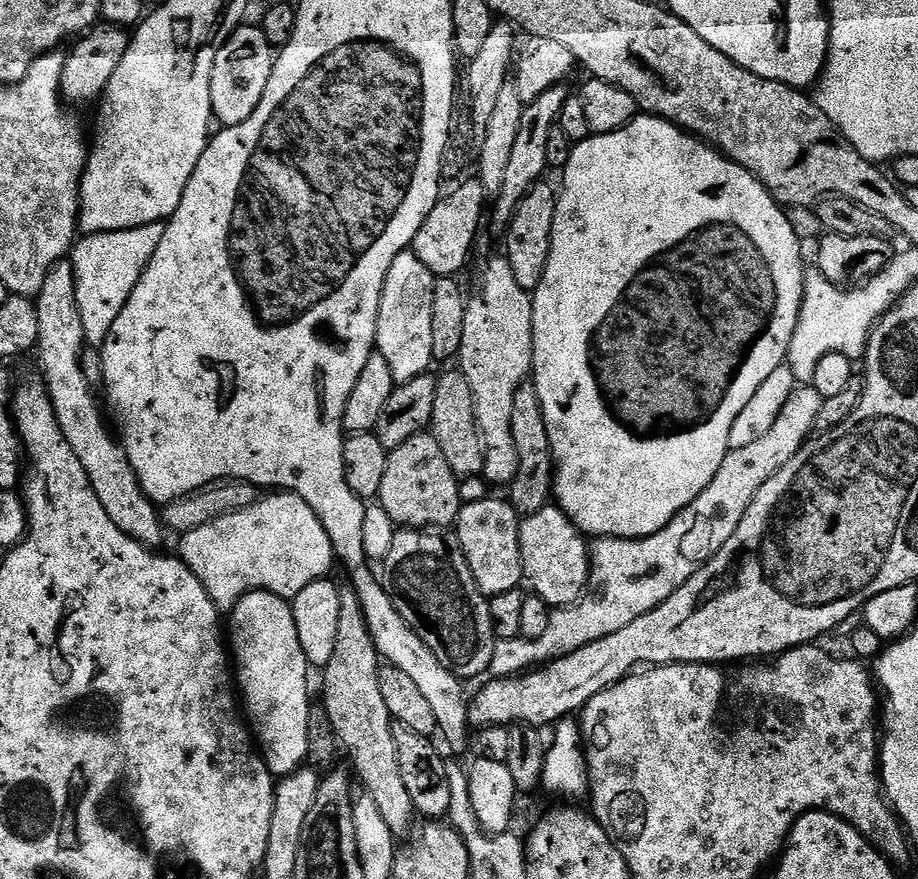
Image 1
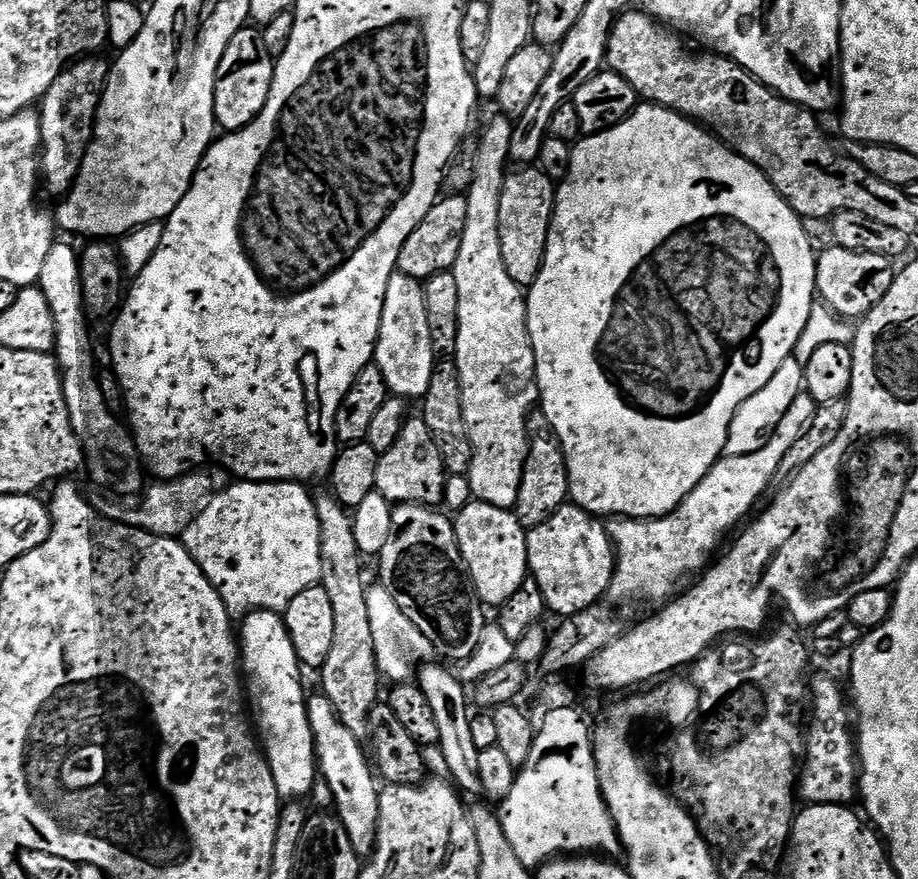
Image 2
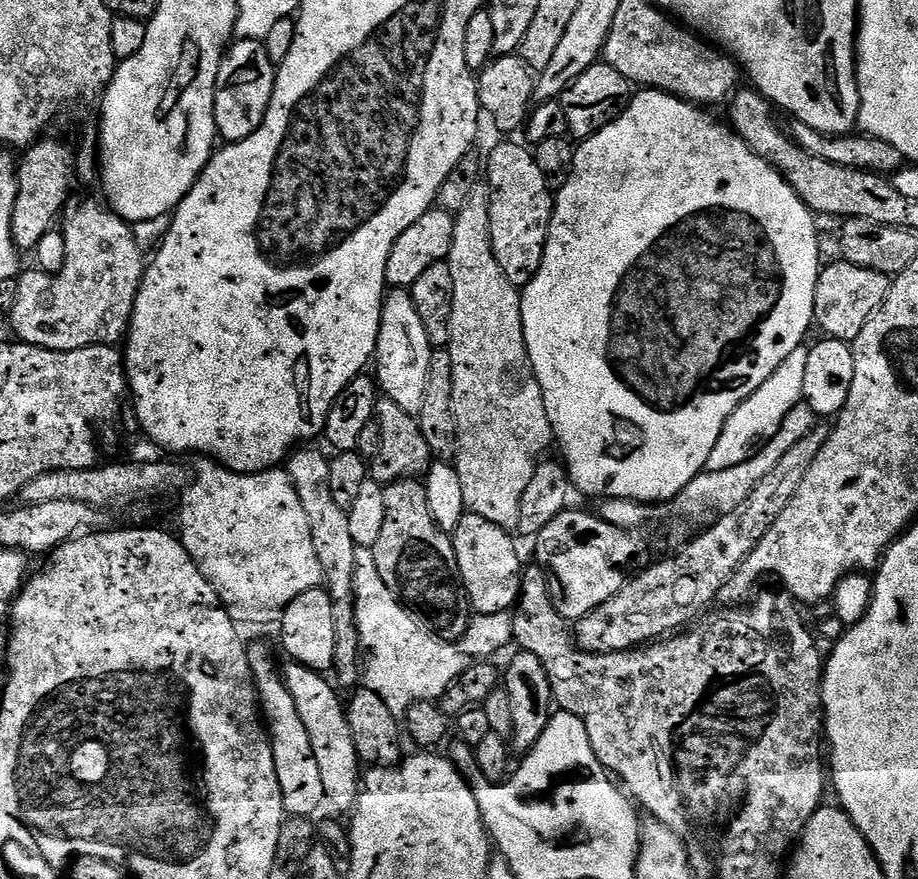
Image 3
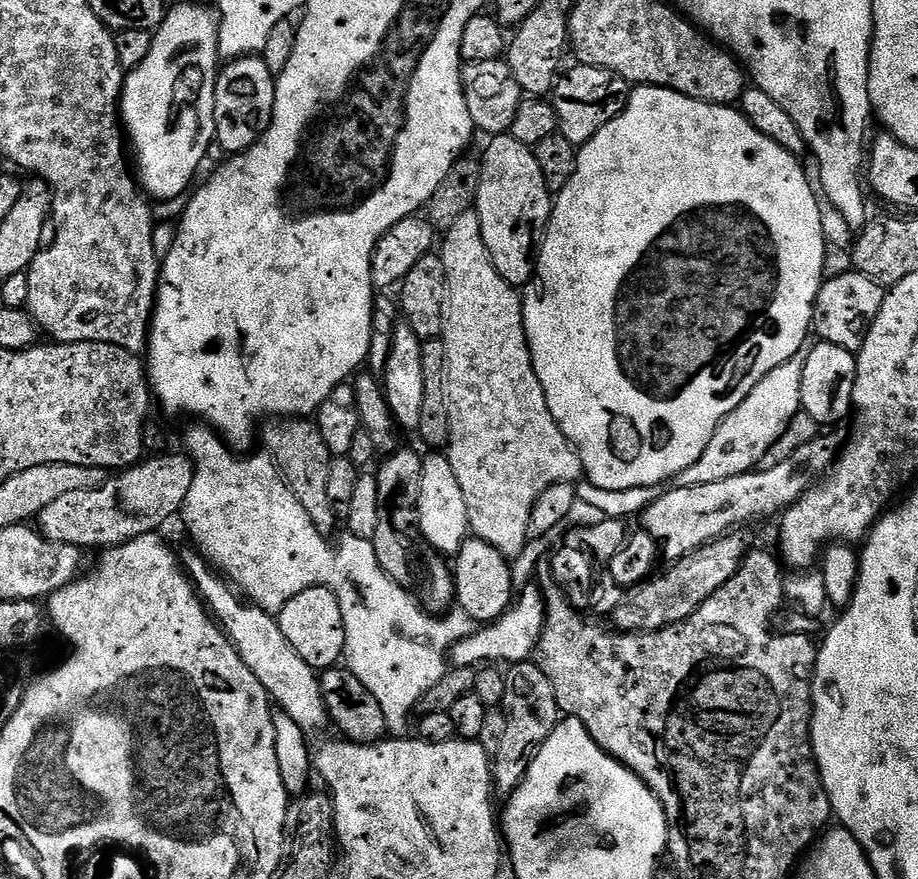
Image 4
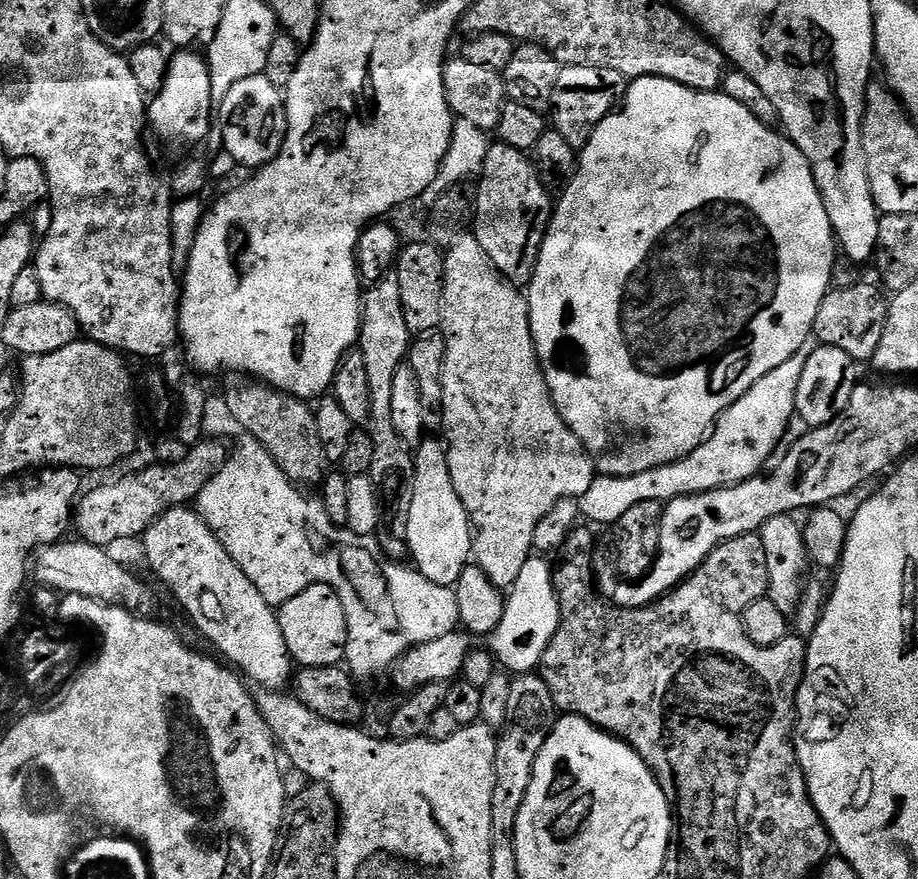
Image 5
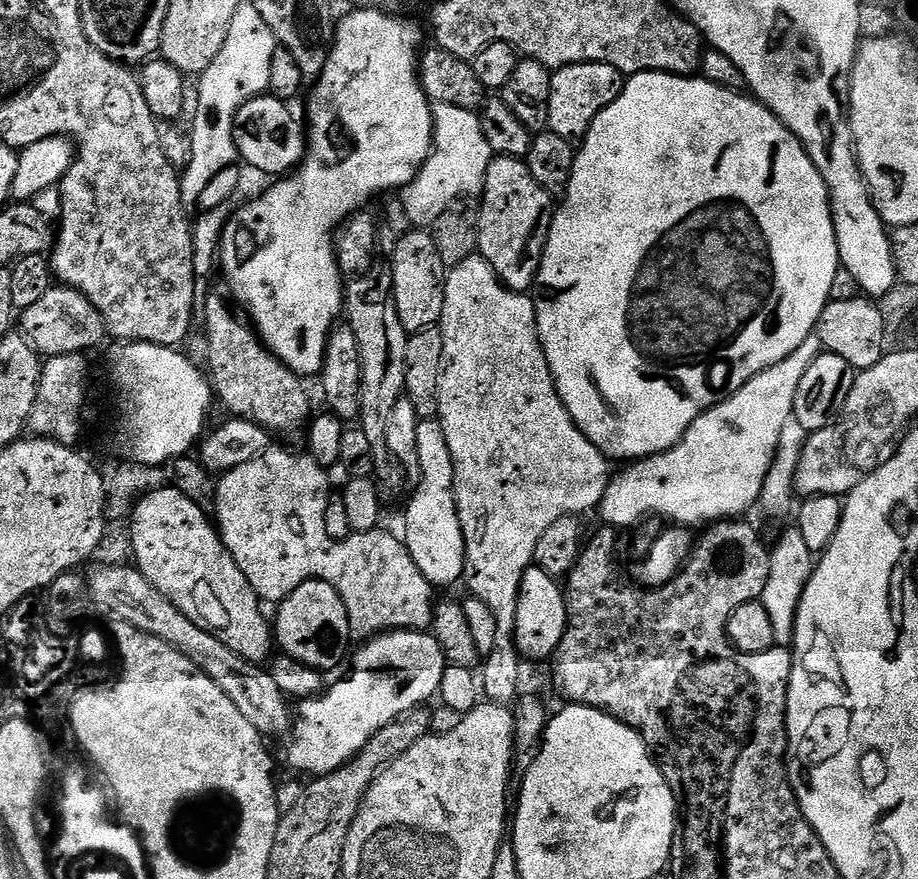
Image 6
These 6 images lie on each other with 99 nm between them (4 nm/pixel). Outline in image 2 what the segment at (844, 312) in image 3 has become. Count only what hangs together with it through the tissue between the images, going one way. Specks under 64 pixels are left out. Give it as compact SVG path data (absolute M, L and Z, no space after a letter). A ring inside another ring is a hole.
M832 247L830 250L819 253L816 258L816 294L822 301L823 307L832 309L841 318L863 318L882 298L886 298L886 290L894 282L897 269L892 268L893 257L882 254L870 254L858 250L846 250L845 248Z

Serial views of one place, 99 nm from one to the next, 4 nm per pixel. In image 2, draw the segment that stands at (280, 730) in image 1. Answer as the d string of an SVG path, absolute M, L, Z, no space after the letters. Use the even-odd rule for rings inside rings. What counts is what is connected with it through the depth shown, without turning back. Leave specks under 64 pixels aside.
M252 612L250 615L243 617L241 626L238 628L238 655L242 661L243 671L246 673L246 696L250 701L251 711L254 713L254 728L258 733L259 743L262 745L264 757L268 760L270 766L270 774L274 774L274 786L278 786L278 794L281 801L284 802L300 802L308 798L314 786L315 776L318 773L318 763L316 761L316 745L312 742L312 731L310 730L310 722L308 721L308 701L306 699L306 691L304 692L304 684L300 681L300 672L302 673L302 665L298 654L294 650L294 642L290 642L290 634L288 627L284 624L284 617L278 612Z

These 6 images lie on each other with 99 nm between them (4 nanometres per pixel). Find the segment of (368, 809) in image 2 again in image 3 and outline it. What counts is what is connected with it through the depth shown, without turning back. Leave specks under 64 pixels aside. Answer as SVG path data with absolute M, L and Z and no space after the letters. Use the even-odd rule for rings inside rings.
M295 662L285 665L282 675L286 690L290 690L290 698L294 698L294 707L298 710L298 718L302 718L302 726L306 726L306 734L310 734L310 746L314 746L314 759L318 762L318 770L322 774L324 799L338 811L351 813L360 793L362 761L354 746L354 734L350 734L345 701L342 696L340 700L341 693L327 675Z

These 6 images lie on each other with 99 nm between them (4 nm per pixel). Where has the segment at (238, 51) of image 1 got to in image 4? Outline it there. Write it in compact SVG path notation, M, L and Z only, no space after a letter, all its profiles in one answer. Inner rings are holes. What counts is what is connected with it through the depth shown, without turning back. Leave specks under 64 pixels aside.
M259 55L241 56L239 60L225 63L216 77L214 94L215 143L225 148L225 153L244 152L263 138L274 114L276 76Z

